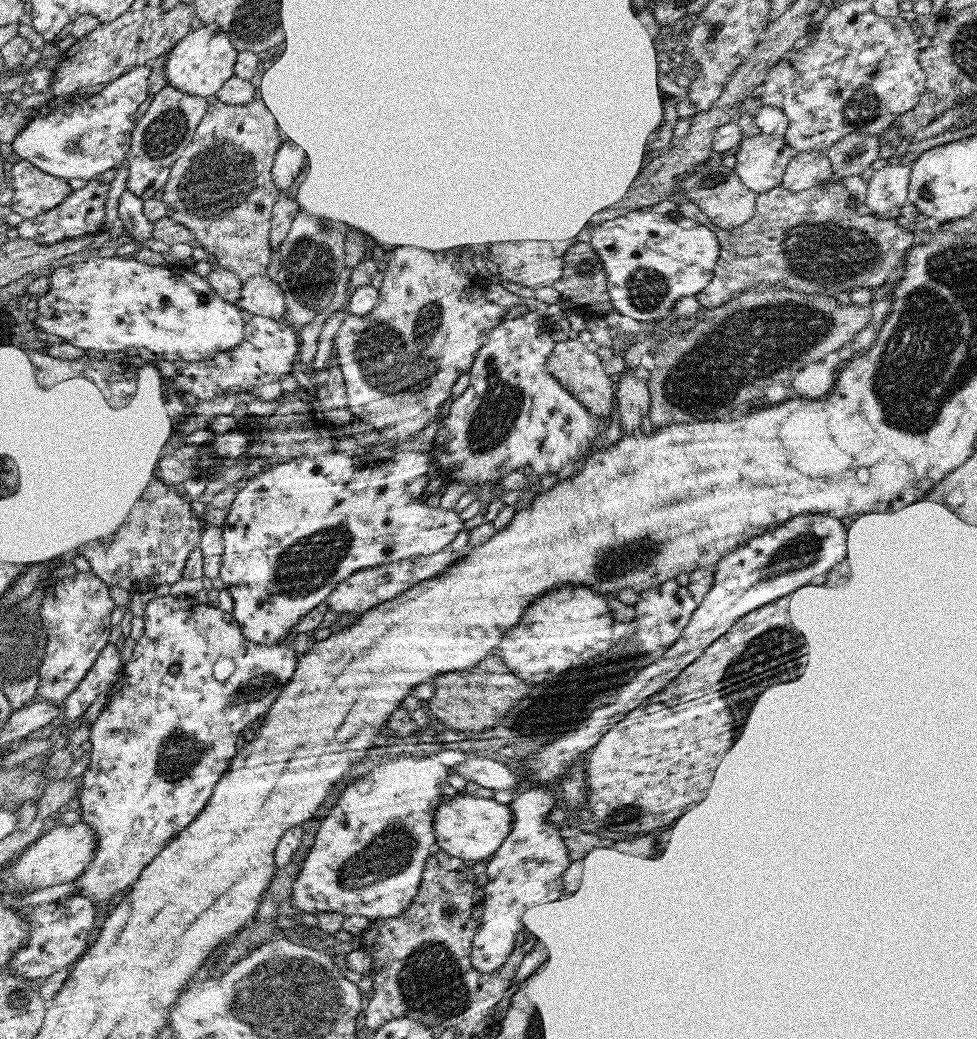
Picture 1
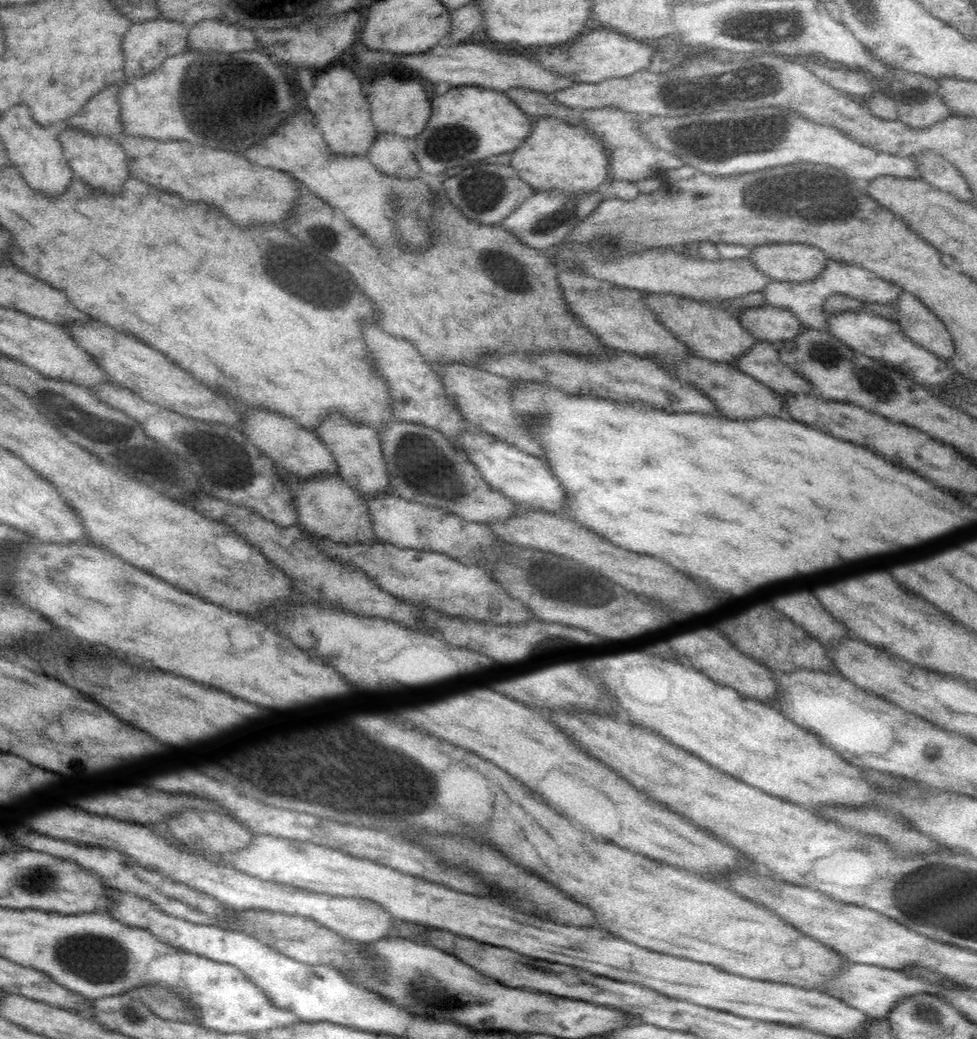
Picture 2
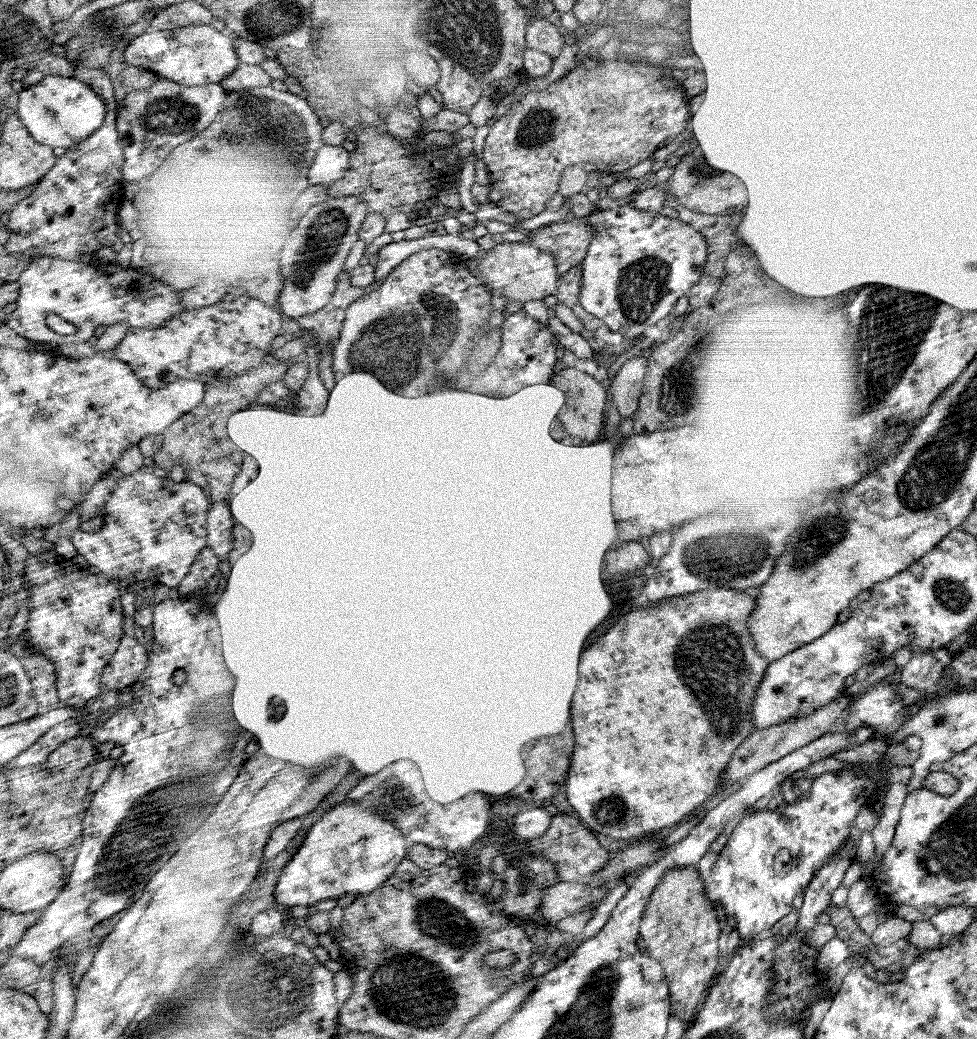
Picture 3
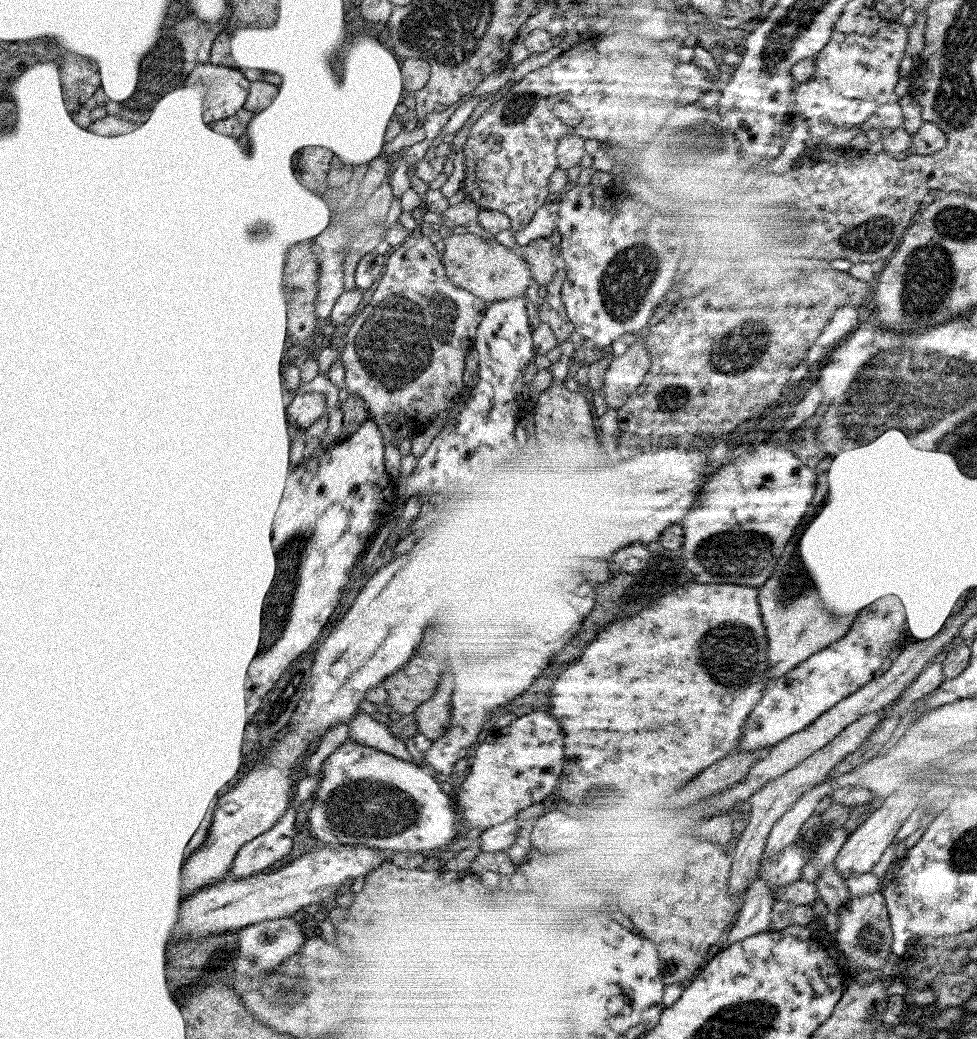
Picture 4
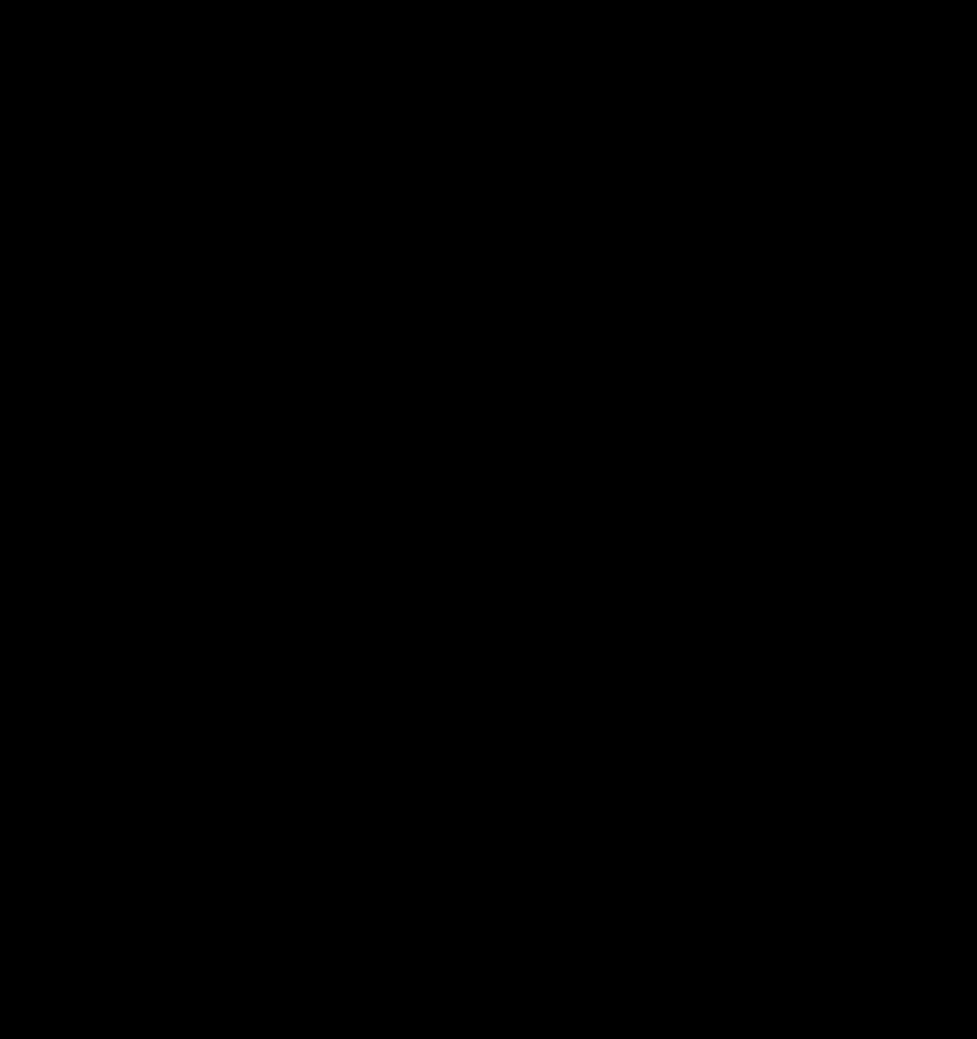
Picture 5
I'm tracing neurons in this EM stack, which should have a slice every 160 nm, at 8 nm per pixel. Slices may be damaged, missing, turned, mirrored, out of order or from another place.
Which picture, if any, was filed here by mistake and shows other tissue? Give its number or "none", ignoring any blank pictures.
2

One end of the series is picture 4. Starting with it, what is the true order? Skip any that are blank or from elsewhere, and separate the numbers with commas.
4, 3, 1

